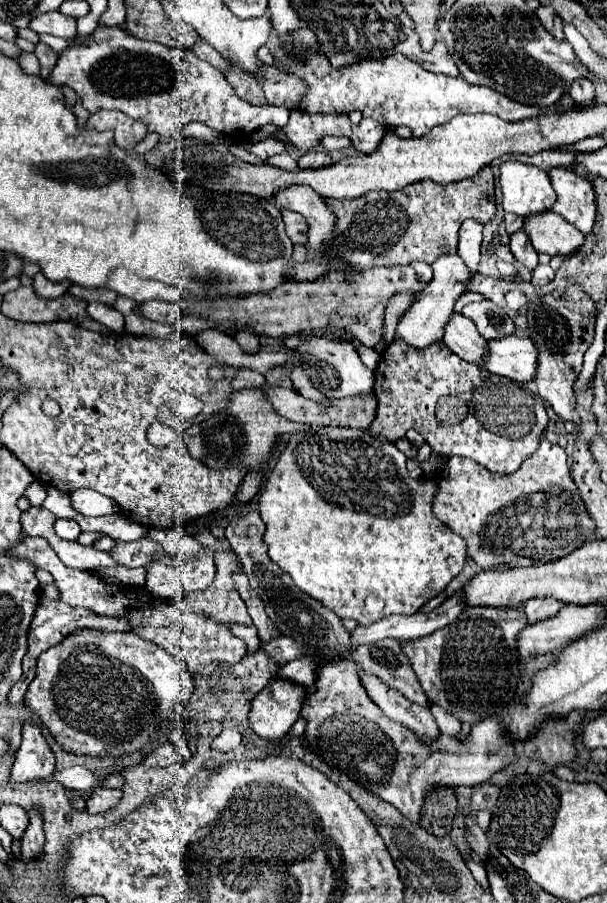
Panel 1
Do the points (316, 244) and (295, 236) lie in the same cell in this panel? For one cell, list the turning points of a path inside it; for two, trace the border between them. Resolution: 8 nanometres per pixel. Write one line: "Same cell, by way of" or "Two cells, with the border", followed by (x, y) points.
Two cells, with the border (280, 208), (285, 208), (294, 211), (295, 213), (301, 214), (302, 218), (305, 218), (305, 221), (308, 225), (308, 239), (306, 240), (305, 246)

